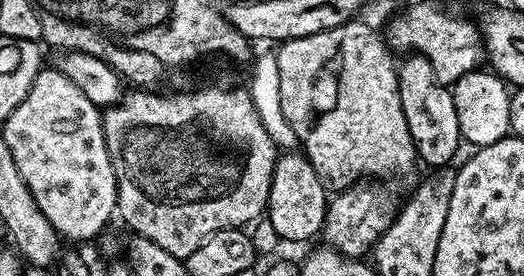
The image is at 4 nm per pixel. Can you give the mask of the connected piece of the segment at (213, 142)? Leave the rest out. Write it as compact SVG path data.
M201 88L166 93L126 92L116 105L104 110L101 119L107 155L117 180L116 212L119 217L121 213L136 236L145 237L182 259L189 257L212 233L248 226L248 221L266 212L269 183L279 156L278 146L267 135L253 107L248 88Z

